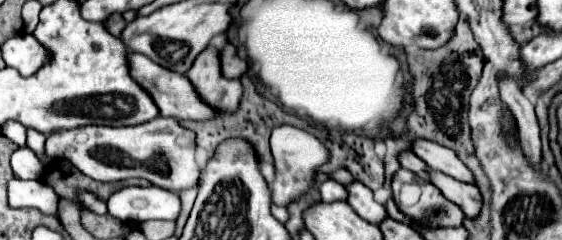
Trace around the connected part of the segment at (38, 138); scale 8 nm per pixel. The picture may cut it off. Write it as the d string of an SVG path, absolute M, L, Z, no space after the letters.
M27 128L27 146L29 146L31 150L35 150L35 152L43 158L43 164L49 162L49 158L47 158L45 152L43 152L43 142L45 142L45 138L47 138L45 134L39 134L39 132Z

